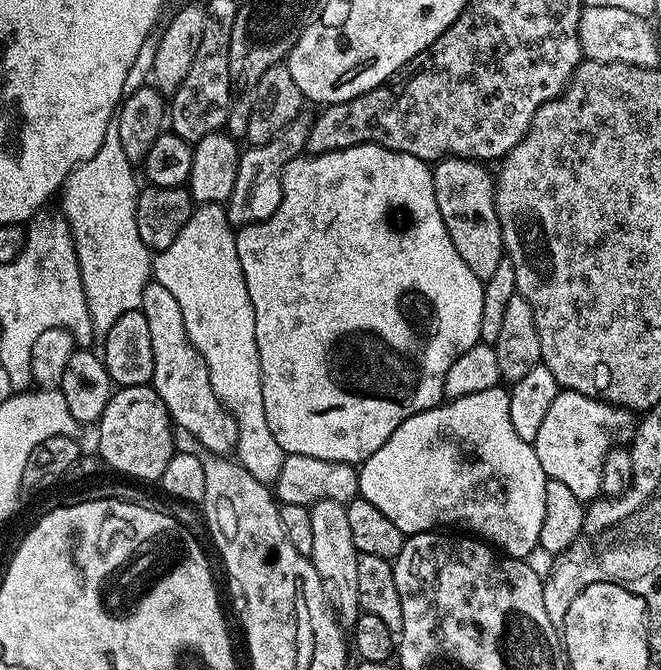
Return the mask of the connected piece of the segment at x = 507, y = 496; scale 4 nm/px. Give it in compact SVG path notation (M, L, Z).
M497 386L490 390L482 390L479 394L466 394L457 400L448 400L436 405L435 408L414 414L370 454L363 464L358 468L358 492L359 495L372 506L378 506L398 530L402 530L405 537L413 536L419 532L431 532L433 530L444 530L449 526L447 524L457 524L460 528L469 528L469 533L475 534L479 539L495 546L503 555L513 556L516 560L527 558L530 550L540 542L542 534L542 514L545 513L546 504L546 482L549 480L548 475L542 470L542 462L538 462L538 454L533 445L522 442L518 438L518 433L514 430L514 425L510 423L510 398L508 397L509 389L504 386Z

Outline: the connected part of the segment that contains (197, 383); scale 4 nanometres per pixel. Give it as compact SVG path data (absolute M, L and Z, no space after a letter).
M149 282L142 290L142 306L139 311L144 313L146 326L150 326L150 346L154 350L154 374L150 383L168 407L173 425L176 428L190 430L190 434L194 434L197 443L211 449L212 452L231 453L235 443L235 429L221 408L220 399L214 394L214 386L210 386L210 370L206 370L206 362L202 354L198 354L194 342L190 342L186 334L186 322L182 322L182 306L178 306L174 294L170 294L166 286Z

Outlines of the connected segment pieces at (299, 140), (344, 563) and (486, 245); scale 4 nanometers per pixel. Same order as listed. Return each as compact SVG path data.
M301 109L301 111L295 116L294 122L290 122L290 124L274 139L271 139L270 142L261 145L251 145L241 153L238 178L235 179L234 190L231 192L231 198L227 205L228 218L233 225L243 226L248 223L268 220L270 214L272 214L281 204L280 172L293 160L294 157L300 156L308 145L310 130L313 128L316 119L315 113L312 114L309 110L311 109Z
M319 500L310 508L310 526L314 533L314 550L311 554L314 570L322 582L324 597L336 617L341 629L350 630L362 611L358 602L358 558L360 553L350 535L350 522L346 518L346 507L333 500Z
M449 158L439 161L432 168L434 178L434 198L438 198L438 214L446 222L446 234L454 242L454 250L462 257L462 262L474 270L480 280L486 281L498 262L505 259L502 226L496 213L496 186L493 173L487 172L483 163L475 160Z

